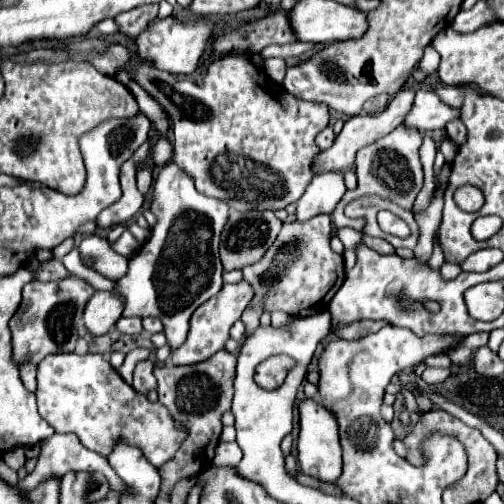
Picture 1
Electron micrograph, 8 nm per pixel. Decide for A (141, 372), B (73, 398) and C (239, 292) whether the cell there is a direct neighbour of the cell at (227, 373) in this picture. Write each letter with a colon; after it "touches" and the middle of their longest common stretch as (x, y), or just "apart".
A: touches (154, 376)
B: touches (176, 424)
C: touches (195, 363)

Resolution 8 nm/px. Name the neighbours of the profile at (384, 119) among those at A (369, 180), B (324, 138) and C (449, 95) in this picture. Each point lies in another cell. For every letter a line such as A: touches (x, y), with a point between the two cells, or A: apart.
A: touches (373, 142)
B: touches (331, 145)
C: apart

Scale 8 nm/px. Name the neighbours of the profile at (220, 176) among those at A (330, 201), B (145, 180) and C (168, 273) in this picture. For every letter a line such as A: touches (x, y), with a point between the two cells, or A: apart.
A: touches (306, 187)
B: apart
C: touches (195, 186)

